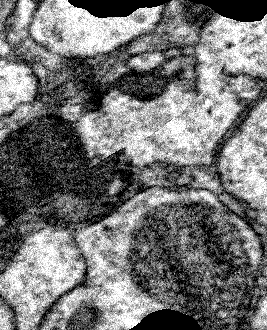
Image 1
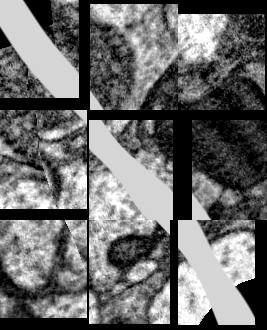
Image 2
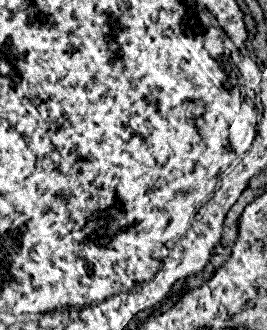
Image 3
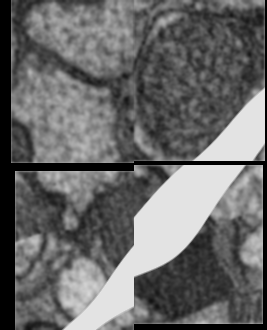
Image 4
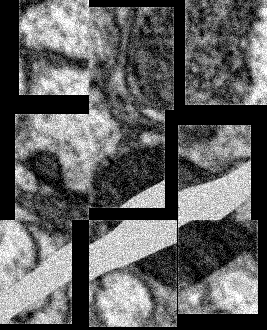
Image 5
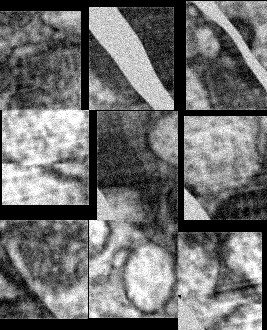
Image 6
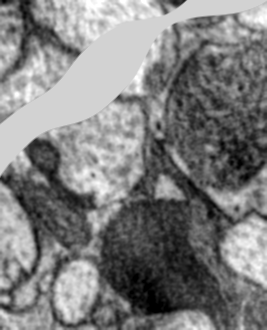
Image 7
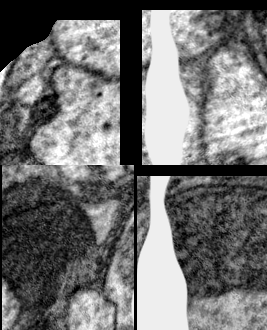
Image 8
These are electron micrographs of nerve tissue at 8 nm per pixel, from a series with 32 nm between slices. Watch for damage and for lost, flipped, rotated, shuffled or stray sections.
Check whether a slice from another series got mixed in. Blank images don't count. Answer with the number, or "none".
3

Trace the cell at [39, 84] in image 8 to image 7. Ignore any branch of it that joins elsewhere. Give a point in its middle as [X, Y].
[22, 164]

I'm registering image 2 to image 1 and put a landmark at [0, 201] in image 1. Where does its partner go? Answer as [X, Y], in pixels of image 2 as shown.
[245, 93]

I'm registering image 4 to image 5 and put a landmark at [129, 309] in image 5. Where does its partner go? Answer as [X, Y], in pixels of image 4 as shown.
[86, 294]

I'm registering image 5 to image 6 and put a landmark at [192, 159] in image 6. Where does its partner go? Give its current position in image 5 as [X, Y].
[85, 163]

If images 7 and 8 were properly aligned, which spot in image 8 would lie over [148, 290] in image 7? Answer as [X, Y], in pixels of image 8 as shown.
[7, 252]

